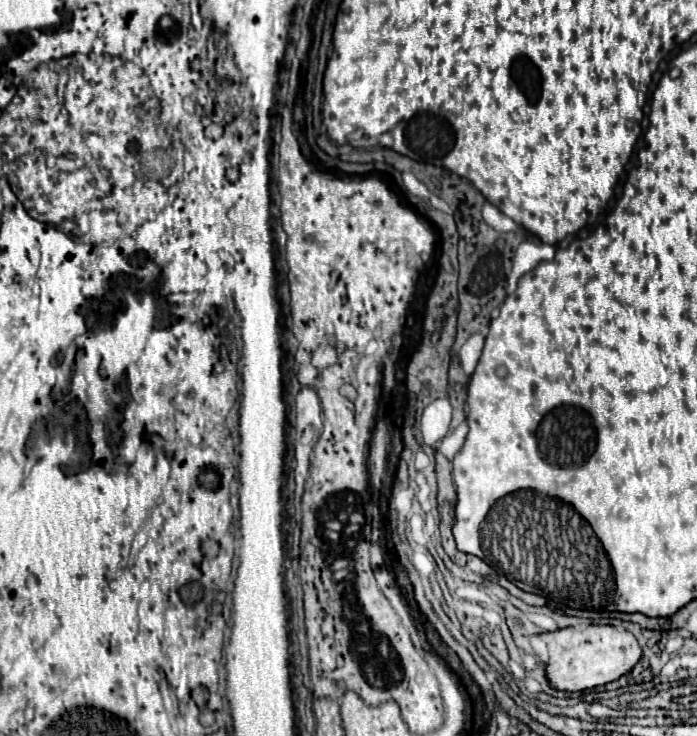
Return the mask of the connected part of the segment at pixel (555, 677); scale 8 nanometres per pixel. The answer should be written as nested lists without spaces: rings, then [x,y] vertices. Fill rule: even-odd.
[[[590,624],[584,630],[578,628],[560,628],[554,632],[538,634],[540,640],[548,646],[548,662],[546,662],[546,678],[552,688],[562,692],[588,690],[594,686],[602,686],[618,680],[622,674],[630,672],[634,664],[642,656],[642,648],[632,632],[620,630],[614,626],[594,626]]]

